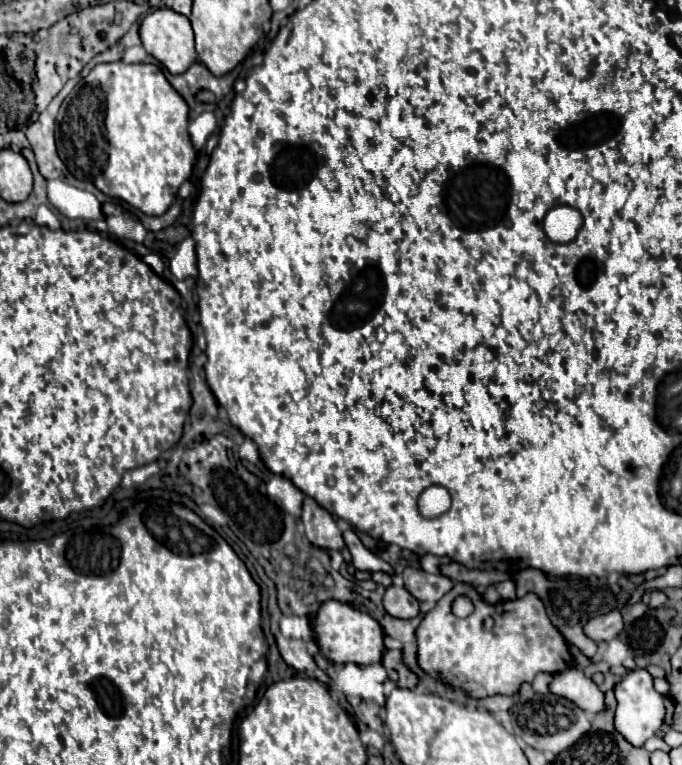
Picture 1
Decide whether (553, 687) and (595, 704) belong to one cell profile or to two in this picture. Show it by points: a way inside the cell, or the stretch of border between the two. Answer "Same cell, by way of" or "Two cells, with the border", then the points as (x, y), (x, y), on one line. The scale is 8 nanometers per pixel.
Same cell, by way of (574, 692)

